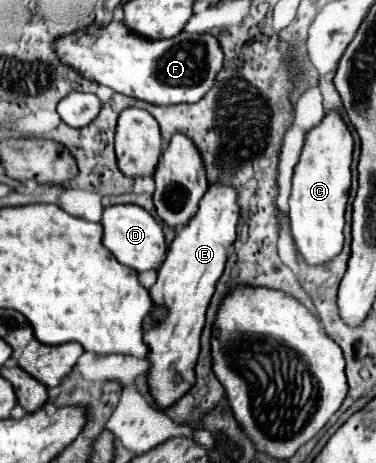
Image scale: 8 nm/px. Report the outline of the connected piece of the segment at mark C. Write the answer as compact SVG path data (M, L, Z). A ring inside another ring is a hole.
M335 111L325 115L325 119L305 135L305 145L293 173L289 219L297 251L303 257L303 261L311 267L329 263L343 249L343 215L351 187L351 153L353 137L347 131L345 121Z

